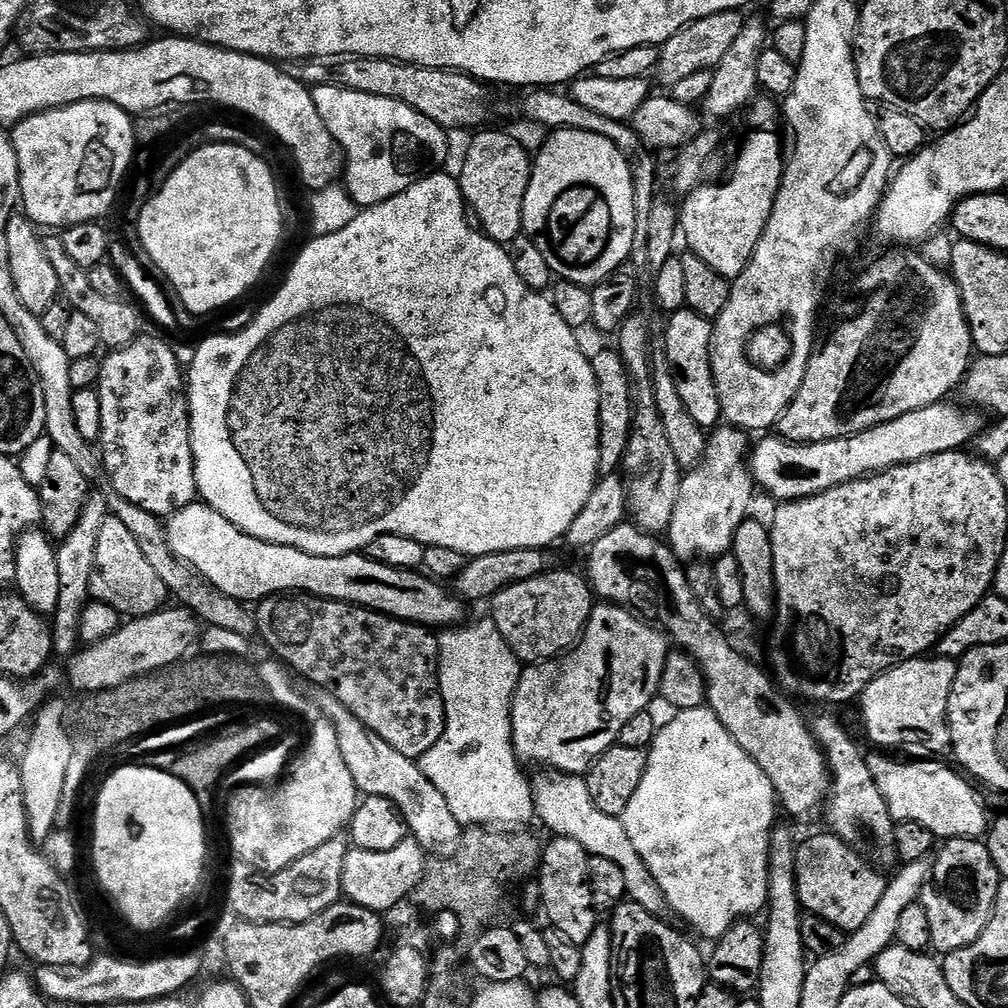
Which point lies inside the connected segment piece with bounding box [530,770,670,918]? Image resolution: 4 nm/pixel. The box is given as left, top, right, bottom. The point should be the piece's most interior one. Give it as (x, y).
(562, 799)

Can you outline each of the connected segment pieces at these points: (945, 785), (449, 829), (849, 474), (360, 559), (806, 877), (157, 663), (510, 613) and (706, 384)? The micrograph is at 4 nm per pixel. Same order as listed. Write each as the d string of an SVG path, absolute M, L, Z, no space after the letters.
M869 755L868 765L873 782L878 790L882 790L882 798L886 798L886 806L893 820L919 822L937 838L980 838L987 833L990 816L984 813L979 794L955 767L947 768L944 764L903 764L900 760L891 760L888 757L891 755L880 755L884 756Z
M321 691L319 695L320 709L338 734L338 746L350 775L354 777L357 793L390 798L390 802L394 802L394 806L402 810L411 839L418 841L425 853L440 854L445 851L443 848L451 849L460 838L462 825L458 818L454 818L450 805L446 803L446 798L442 798L438 786L434 786L434 782L426 778L419 763L406 758L406 754L398 754L394 746L382 742L382 738L378 738L378 734L374 734L362 721L354 718L354 714L350 714L350 710L346 710L346 706L342 706L338 698L334 698L334 694Z
M952 402L931 404L853 436L817 444L791 444L789 440L773 434L766 437L757 448L755 445L751 449L750 471L753 481L759 487L761 484L776 502L801 500L839 484L884 472L894 466L963 449L985 431L984 420L980 417L983 415L975 407L959 408L956 404L948 403Z
M203 502L187 504L181 512L175 512L167 521L166 531L172 553L183 564L195 570L203 580L209 580L214 587L222 590L222 594L230 594L230 598L235 600L259 602L277 594L322 596L326 600L343 600L345 604L359 604L362 608L370 608L374 612L383 612L385 616L393 616L395 620L409 620L412 624L431 626L436 630L445 626L459 625L465 619L463 618L465 605L460 597L449 589L448 593L443 583L419 571L382 566L364 554L311 556L298 551L297 548L288 548L284 544L267 544L265 540L246 534Z
M831 834L812 836L796 850L796 885L801 909L834 922L846 934L858 930L874 914L874 906L878 906L888 885L888 880L879 875L883 876L849 844Z
M168 606L148 616L135 617L123 623L108 637L91 643L84 648L86 649L84 652L77 651L69 659L68 672L71 682L78 689L84 690L83 693L95 694L121 685L137 676L175 665L196 638L193 632L195 623L184 621L184 616L186 617L186 612L183 607Z
M549 570L543 576L518 582L490 601L490 619L506 638L510 650L521 662L554 660L569 651L584 635L594 607L594 593L583 575Z
M681 310L667 317L668 329L664 332L662 349L668 357L674 386L679 398L694 422L705 430L712 430L721 423L722 409L720 395L716 389L716 379L711 372L711 336L713 321L702 318L696 312Z

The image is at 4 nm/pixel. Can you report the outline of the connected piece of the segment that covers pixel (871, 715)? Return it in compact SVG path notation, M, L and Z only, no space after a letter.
M932 655L904 660L893 668L885 668L873 676L859 697L858 705L864 715L864 728L874 743L884 747L881 749L925 748L928 752L946 753L951 749L948 703L958 664L946 656Z

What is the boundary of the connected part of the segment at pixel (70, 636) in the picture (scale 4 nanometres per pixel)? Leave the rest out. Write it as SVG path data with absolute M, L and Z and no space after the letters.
M99 492L91 493L84 503L82 514L75 522L74 530L63 537L56 551L58 562L58 606L52 613L50 627L52 630L53 653L64 658L73 655L80 644L78 627L80 616L86 607L91 592L89 590L90 578L93 576L94 554L97 552L98 535L102 530L102 522L109 515L105 498Z

